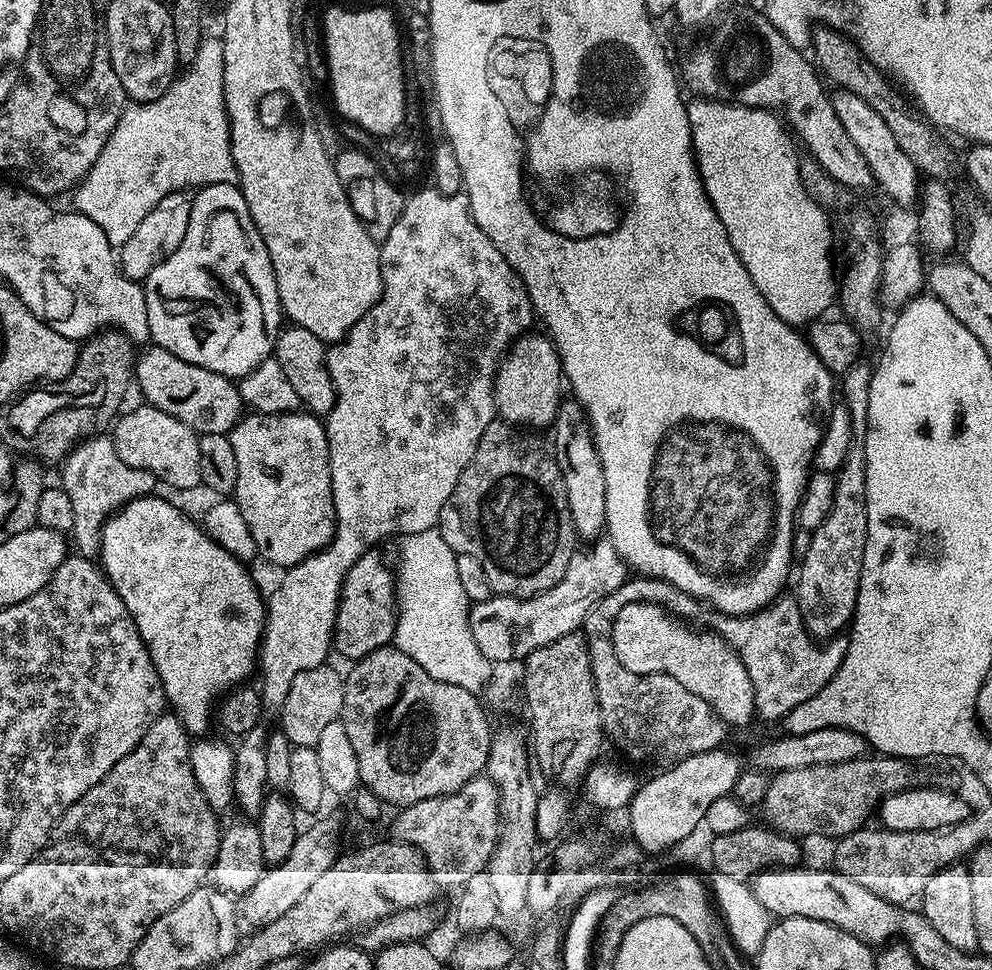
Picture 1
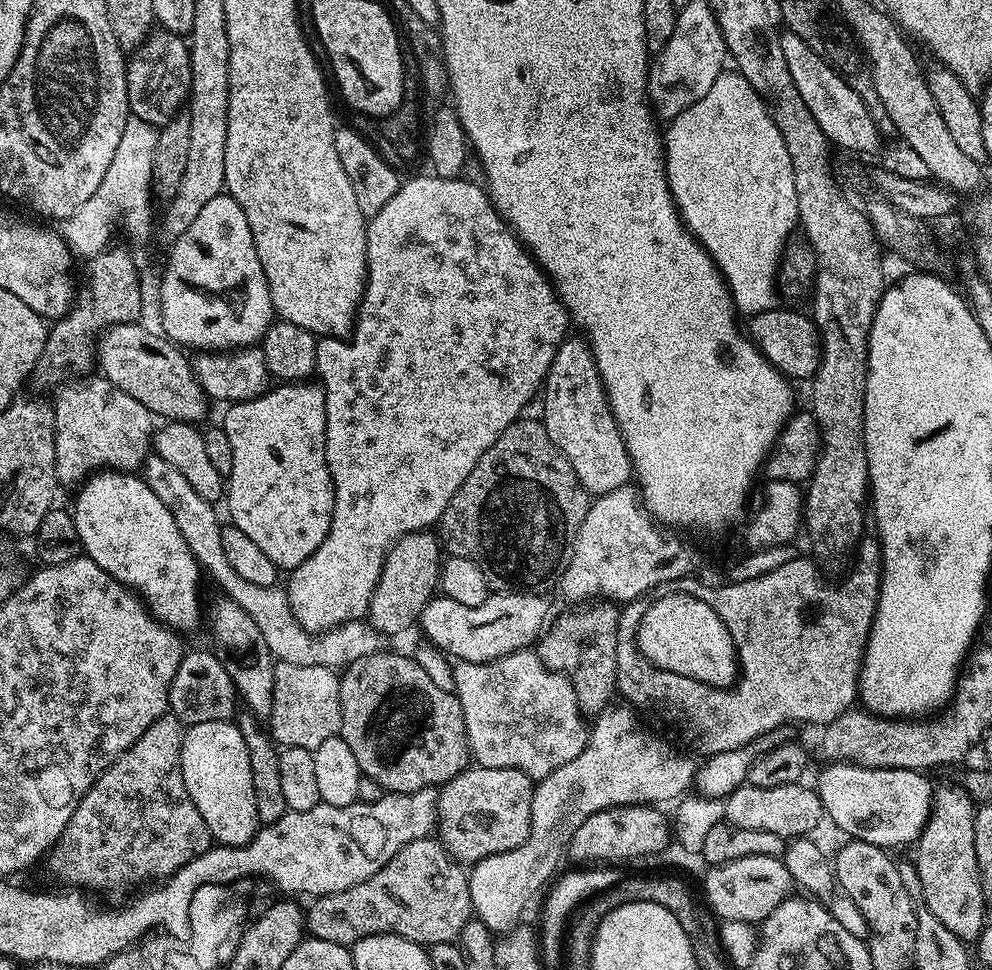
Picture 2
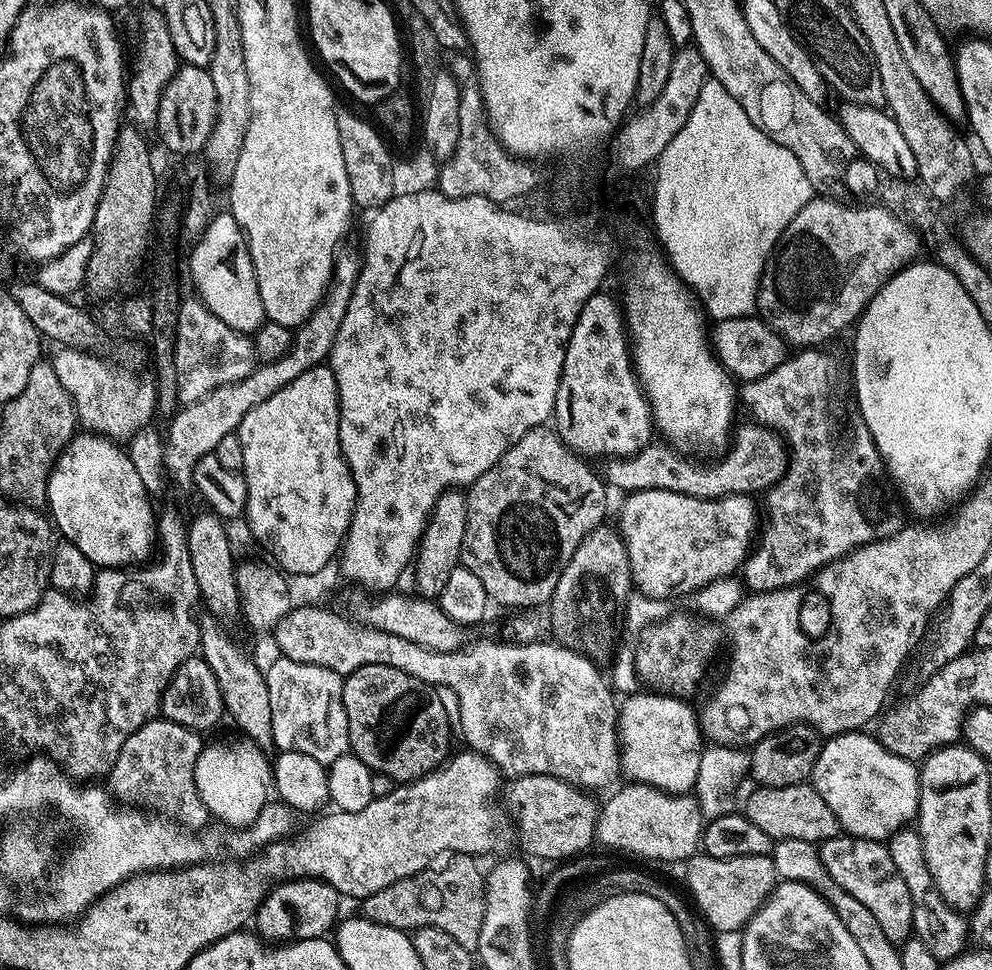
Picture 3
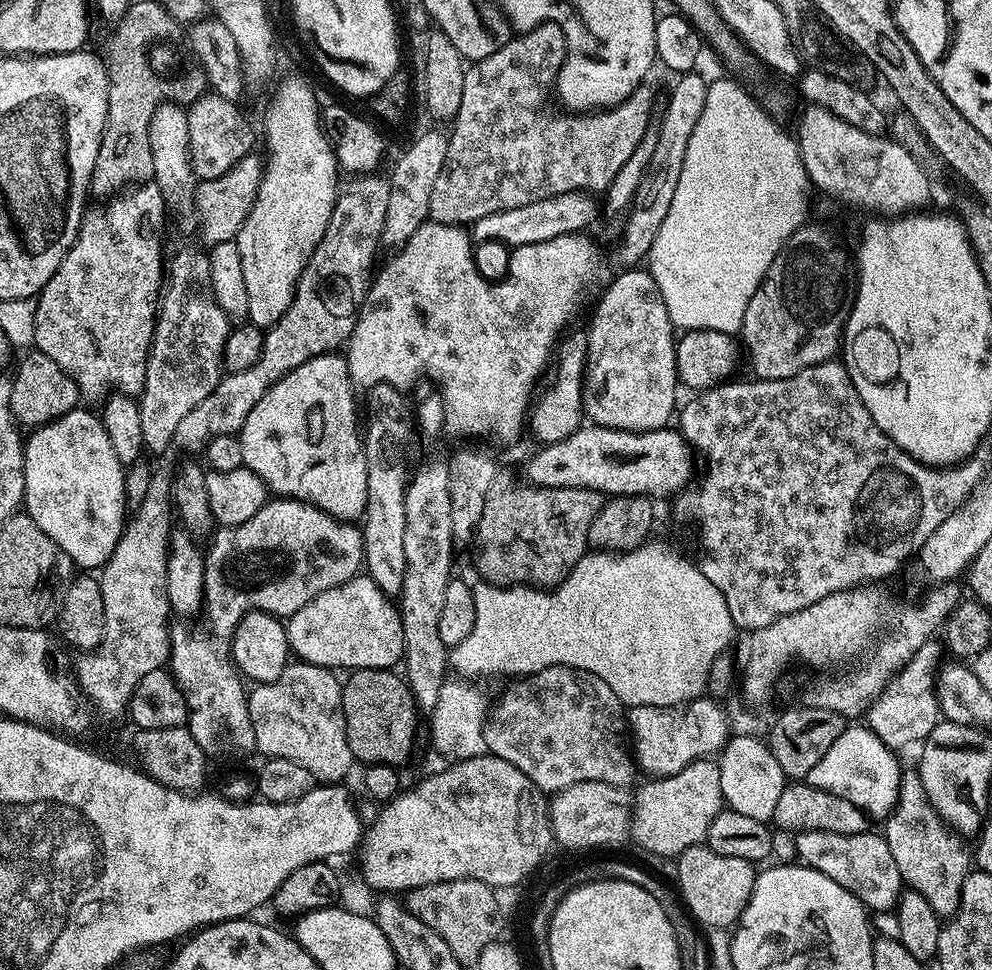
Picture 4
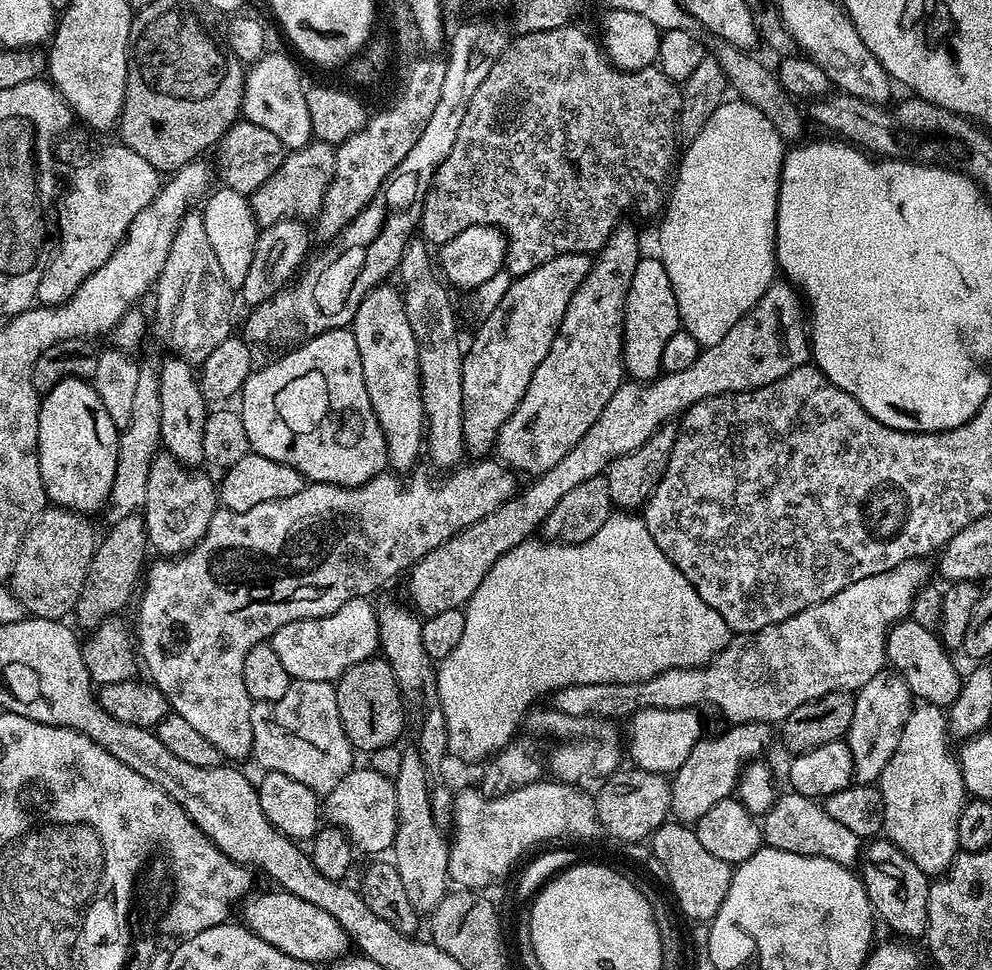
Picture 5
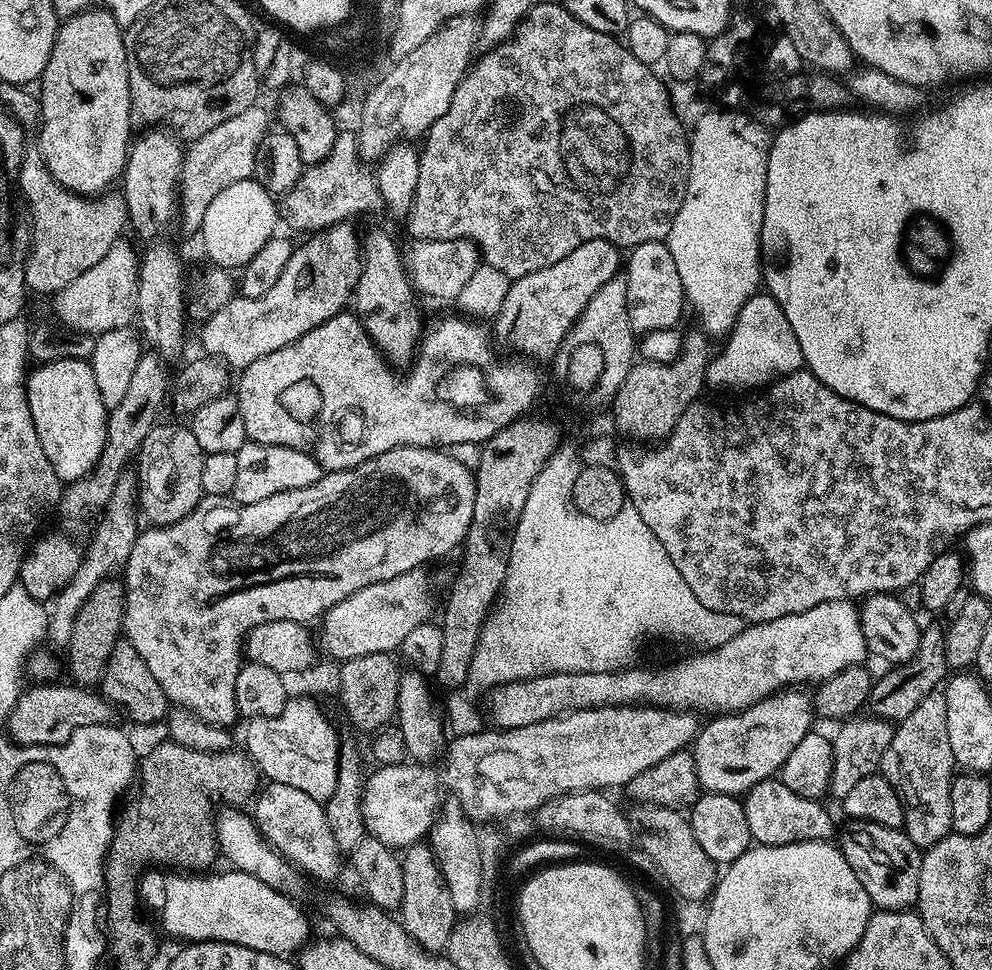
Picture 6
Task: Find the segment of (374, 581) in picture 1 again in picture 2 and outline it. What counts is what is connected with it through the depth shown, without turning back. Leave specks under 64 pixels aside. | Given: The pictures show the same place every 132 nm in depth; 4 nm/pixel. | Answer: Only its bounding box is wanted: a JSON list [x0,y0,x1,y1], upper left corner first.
[367,530,442,638]

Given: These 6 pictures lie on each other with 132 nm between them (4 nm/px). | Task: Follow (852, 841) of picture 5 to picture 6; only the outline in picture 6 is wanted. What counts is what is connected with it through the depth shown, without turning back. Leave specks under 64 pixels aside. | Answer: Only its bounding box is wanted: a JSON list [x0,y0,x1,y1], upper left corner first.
[742,778,837,846]

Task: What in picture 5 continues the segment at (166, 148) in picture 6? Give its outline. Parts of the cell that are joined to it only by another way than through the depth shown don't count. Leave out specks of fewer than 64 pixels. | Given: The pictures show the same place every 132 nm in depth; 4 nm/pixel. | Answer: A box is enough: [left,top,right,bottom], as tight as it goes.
[159,354,210,466]

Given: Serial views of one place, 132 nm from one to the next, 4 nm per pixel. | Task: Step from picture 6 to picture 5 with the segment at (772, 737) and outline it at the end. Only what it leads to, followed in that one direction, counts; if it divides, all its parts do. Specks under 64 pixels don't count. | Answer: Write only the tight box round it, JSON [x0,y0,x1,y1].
[672,723,771,823]

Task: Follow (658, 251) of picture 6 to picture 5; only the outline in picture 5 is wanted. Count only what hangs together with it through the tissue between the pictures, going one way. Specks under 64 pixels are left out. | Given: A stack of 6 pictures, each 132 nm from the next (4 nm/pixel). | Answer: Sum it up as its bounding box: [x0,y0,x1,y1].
[624,258,682,382]

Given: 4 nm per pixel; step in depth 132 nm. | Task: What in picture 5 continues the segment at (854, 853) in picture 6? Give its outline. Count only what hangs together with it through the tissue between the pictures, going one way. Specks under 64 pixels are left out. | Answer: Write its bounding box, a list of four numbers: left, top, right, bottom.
[858,838,930,938]

